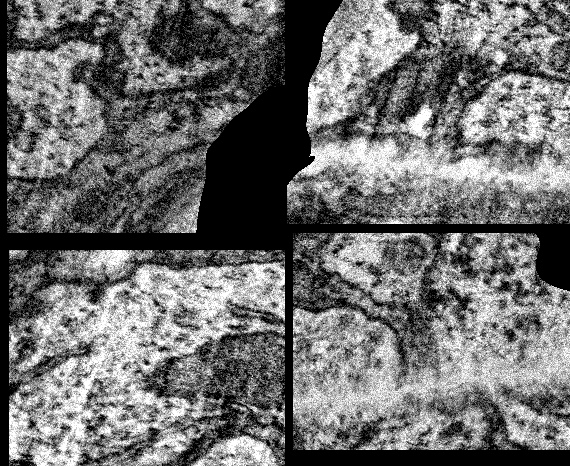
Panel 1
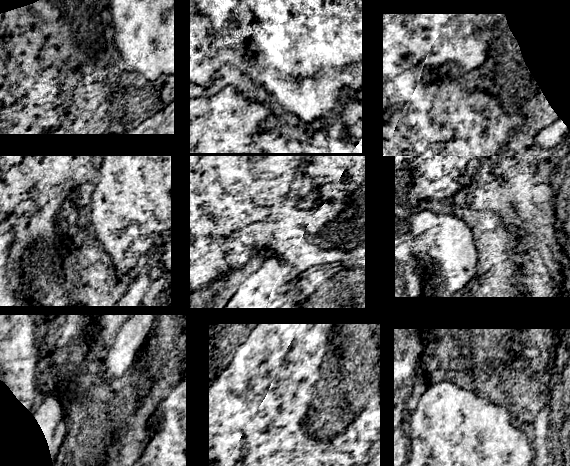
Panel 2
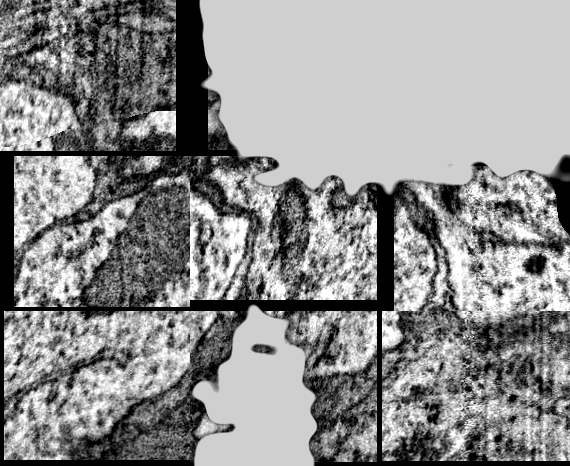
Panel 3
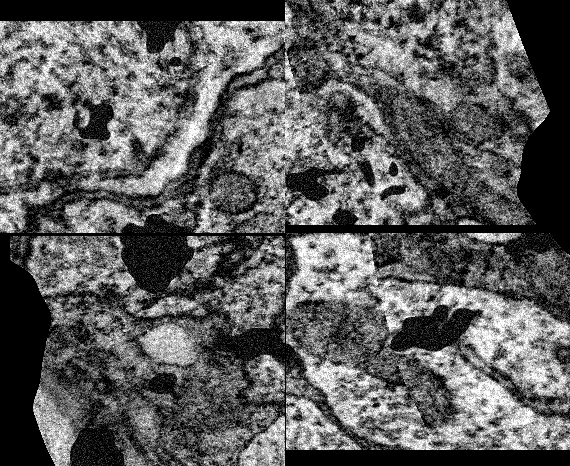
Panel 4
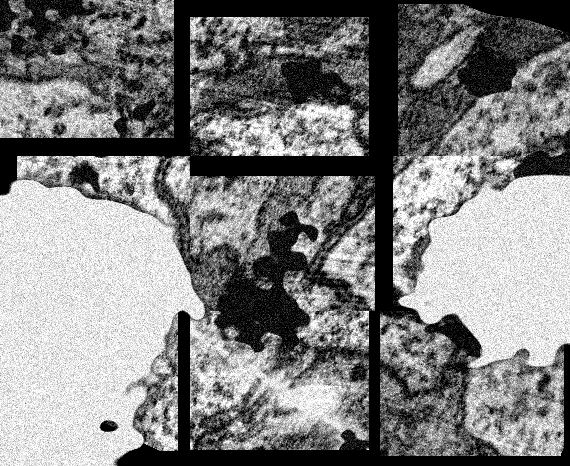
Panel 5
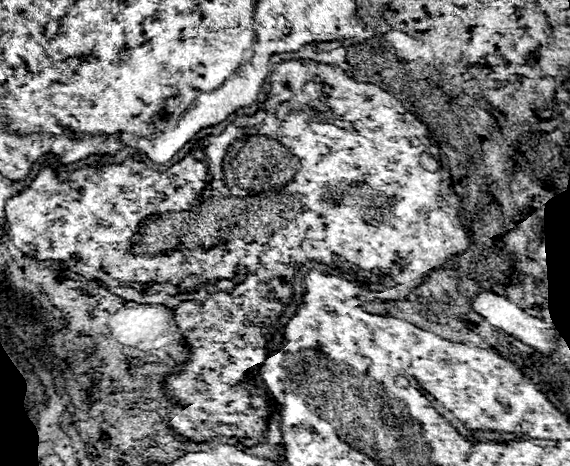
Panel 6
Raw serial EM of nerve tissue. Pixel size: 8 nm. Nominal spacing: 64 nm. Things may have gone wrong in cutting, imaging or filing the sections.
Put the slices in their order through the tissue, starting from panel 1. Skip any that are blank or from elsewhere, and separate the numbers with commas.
1, 2, 3, 4, 5, 6

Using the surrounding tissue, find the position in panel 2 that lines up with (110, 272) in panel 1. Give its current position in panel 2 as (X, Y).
(158, 423)

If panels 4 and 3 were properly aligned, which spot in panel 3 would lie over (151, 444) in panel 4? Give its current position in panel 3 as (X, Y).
(118, 10)

